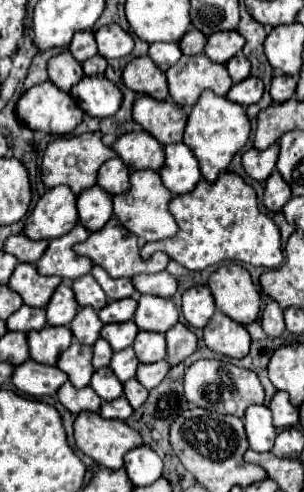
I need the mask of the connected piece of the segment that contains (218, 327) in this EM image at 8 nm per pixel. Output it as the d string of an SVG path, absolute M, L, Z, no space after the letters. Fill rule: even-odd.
M216 311L204 327L204 341L212 351L236 359L246 357L250 349L250 333L246 327L220 311Z

